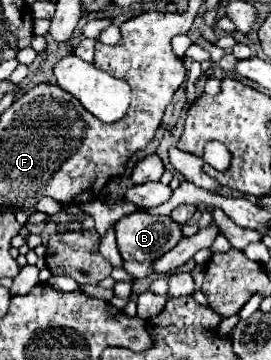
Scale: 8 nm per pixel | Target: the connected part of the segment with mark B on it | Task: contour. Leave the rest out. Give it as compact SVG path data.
M134 211L116 223L116 239L122 259L156 261L182 239L182 227L170 217Z

